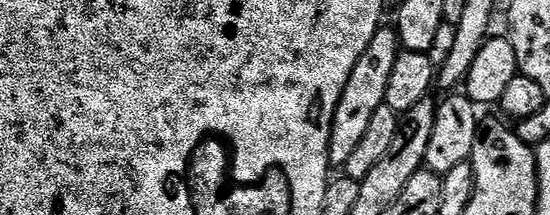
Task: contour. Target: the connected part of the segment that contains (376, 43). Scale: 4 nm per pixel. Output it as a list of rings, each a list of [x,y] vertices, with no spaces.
[[[384,25],[374,33],[366,53],[358,57],[358,65],[354,65],[354,73],[350,73],[350,81],[346,81],[346,89],[342,89],[342,97],[334,113],[328,146],[328,162],[333,168],[342,169],[346,161],[350,161],[354,149],[358,149],[358,144],[362,142],[374,113],[378,113],[378,109],[384,106],[386,85],[390,85],[390,73],[394,70],[394,61],[398,61],[401,50],[400,36],[391,26]]]

